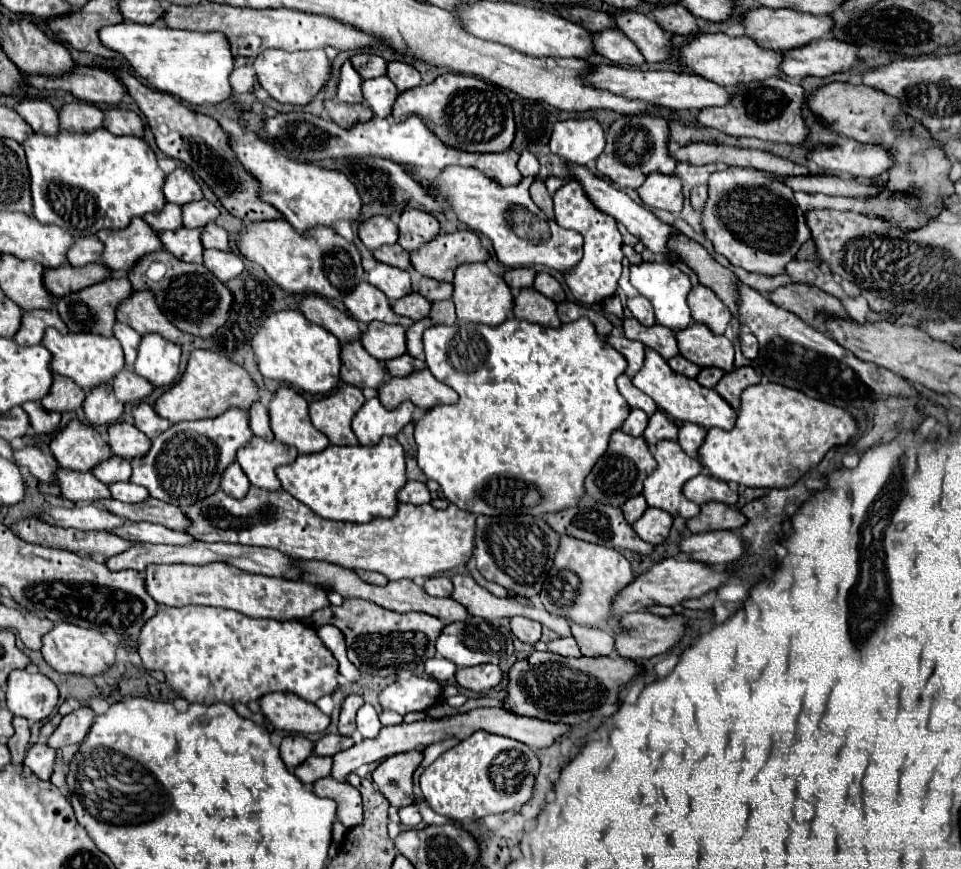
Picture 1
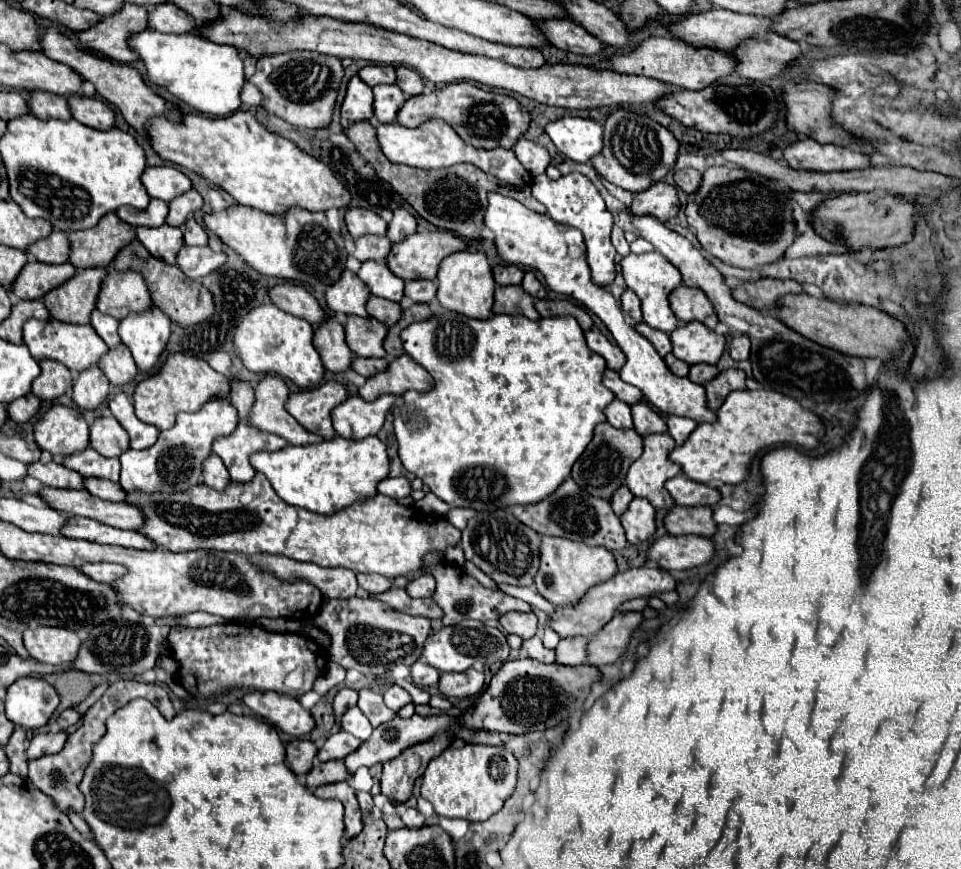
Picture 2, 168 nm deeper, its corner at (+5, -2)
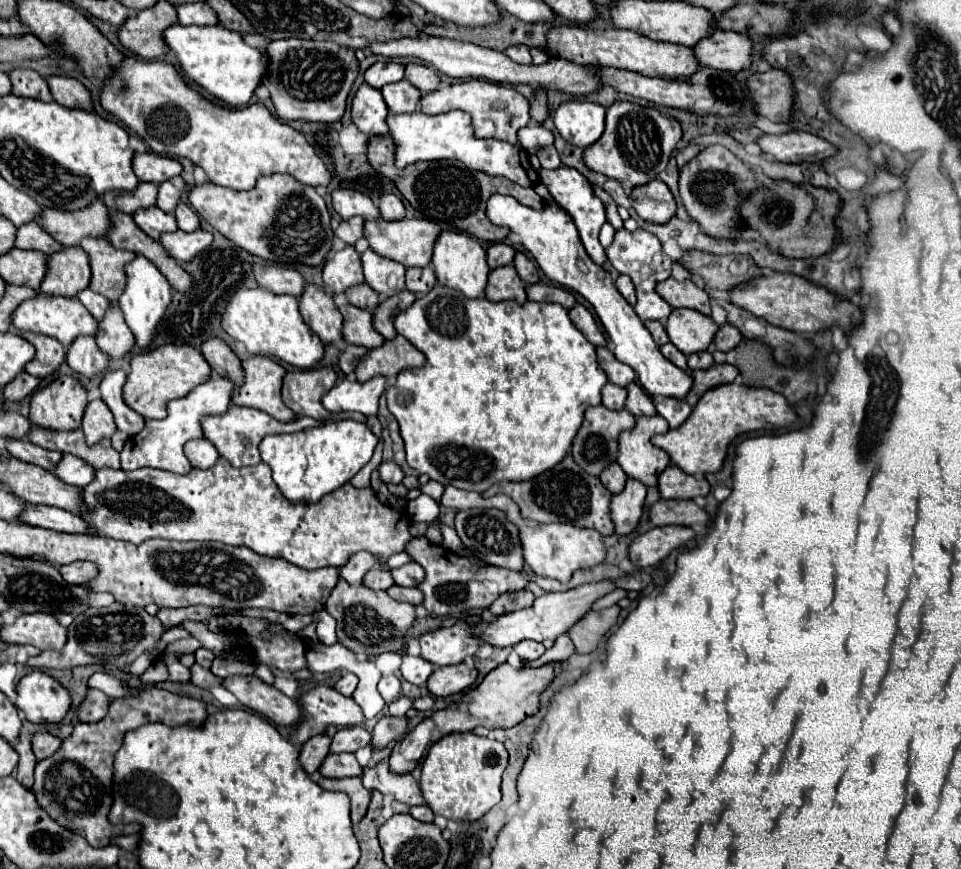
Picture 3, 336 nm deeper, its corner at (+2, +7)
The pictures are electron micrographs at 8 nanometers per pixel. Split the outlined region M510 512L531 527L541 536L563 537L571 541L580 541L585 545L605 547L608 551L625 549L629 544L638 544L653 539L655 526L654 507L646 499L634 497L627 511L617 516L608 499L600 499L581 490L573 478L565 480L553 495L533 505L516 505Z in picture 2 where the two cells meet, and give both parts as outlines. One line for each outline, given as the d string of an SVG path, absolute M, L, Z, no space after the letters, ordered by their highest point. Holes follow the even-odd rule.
M573 478L565 480L553 495L533 505L516 505L510 507L510 512L531 527L541 536L563 537L571 541L580 541L585 545L605 547L608 551L625 549L629 547L626 531L608 499L600 499L581 490Z
M634 497L627 511L622 512L620 516L629 544L638 544L653 539L657 529L655 514L656 511L649 501Z

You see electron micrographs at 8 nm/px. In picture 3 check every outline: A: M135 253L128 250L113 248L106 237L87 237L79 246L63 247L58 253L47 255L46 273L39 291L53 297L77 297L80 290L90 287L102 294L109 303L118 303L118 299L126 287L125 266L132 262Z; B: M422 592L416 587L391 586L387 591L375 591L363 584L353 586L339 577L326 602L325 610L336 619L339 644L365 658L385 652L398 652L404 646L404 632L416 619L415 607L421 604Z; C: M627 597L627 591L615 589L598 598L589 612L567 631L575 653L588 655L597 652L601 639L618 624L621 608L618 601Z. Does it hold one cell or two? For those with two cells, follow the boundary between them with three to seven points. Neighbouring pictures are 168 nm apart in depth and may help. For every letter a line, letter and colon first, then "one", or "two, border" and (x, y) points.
A: two, border (79, 246), (88, 256), (90, 268), (89, 286)
B: two, border (387, 591), (397, 601), (409, 602), (415, 606)
C: two, border (617, 605), (611, 605), (598, 610), (590, 609)

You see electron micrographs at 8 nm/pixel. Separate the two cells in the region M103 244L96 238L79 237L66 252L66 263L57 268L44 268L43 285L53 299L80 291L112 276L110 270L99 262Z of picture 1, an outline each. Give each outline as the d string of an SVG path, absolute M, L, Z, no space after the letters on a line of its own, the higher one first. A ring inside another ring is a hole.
M96 236L74 238L67 249L66 261L74 267L83 267L88 263L99 262L102 251L103 244Z
M66 262L57 268L44 268L42 280L46 291L53 299L57 299L99 283L110 276L112 276L110 270L101 262L88 263L83 267L74 267Z

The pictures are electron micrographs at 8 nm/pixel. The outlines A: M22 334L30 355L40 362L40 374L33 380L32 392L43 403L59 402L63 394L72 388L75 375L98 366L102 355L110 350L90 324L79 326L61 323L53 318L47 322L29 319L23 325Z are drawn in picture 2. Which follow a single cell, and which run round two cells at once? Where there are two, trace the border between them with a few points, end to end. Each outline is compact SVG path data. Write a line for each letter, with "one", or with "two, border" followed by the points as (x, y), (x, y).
A: two, border (40, 362), (44, 358), (60, 362), (74, 375)

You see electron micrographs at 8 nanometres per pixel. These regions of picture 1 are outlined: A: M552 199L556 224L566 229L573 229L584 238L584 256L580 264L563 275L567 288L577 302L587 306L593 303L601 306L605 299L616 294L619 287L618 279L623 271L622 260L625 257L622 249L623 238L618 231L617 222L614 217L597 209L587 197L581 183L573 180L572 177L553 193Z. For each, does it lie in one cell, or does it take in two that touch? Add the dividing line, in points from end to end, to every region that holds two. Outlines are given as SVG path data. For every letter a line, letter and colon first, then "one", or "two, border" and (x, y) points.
A: one

